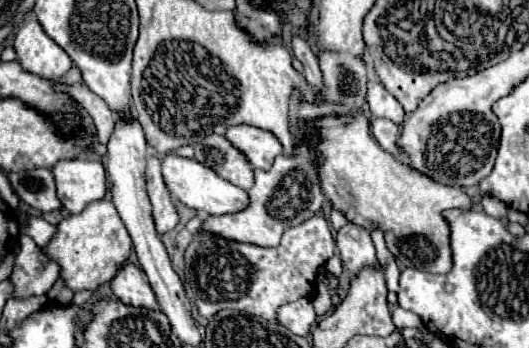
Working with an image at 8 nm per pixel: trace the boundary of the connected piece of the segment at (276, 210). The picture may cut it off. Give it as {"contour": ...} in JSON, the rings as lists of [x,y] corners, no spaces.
{"contour":[[[298,143],[294,157],[278,155],[270,171],[256,169],[256,183],[248,191],[250,205],[240,213],[208,217],[202,225],[204,231],[222,235],[226,239],[234,239],[240,243],[254,243],[260,247],[276,247],[286,227],[300,225],[308,217],[316,215],[324,203],[324,195],[320,191],[320,179],[314,165],[314,155],[308,143]]]}

